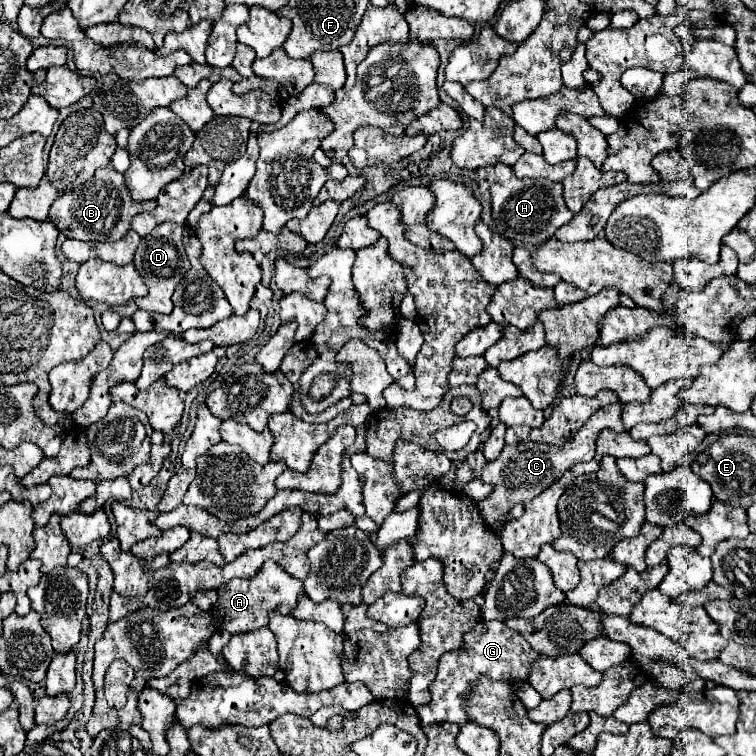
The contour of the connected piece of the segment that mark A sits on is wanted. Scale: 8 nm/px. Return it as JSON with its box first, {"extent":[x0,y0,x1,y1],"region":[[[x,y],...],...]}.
{"extent":[211,560,303,634],"region":[[[267,560],[263,568],[253,578],[231,578],[227,584],[217,588],[217,602],[213,604],[211,614],[215,616],[215,626],[219,630],[227,630],[229,634],[251,632],[255,628],[263,628],[269,624],[269,610],[277,610],[281,614],[291,614],[299,596],[303,596],[303,582],[283,572],[279,564]]]}

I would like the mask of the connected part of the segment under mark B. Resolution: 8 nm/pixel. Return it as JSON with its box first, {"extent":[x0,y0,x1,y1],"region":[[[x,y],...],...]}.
{"extent":[49,166,155,242],"region":[[[111,166],[97,170],[85,184],[79,188],[61,194],[49,210],[49,222],[53,222],[65,238],[81,240],[81,242],[115,242],[125,236],[131,228],[133,216],[141,212],[153,212],[155,202],[135,202],[129,194],[125,176],[115,172]]]}

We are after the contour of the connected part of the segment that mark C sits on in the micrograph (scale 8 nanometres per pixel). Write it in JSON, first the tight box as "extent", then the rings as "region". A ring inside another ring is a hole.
{"extent":[477,402,623,526],"region":[[[621,402],[599,408],[587,420],[587,424],[563,448],[555,448],[555,446],[547,446],[547,444],[529,444],[529,442],[527,444],[505,446],[501,456],[495,462],[487,462],[483,472],[481,472],[483,482],[487,482],[487,484],[491,484],[495,488],[491,492],[491,496],[487,496],[487,500],[481,500],[477,504],[479,510],[481,510],[483,520],[489,526],[495,526],[495,522],[499,518],[503,518],[515,504],[529,502],[535,496],[539,496],[543,492],[543,488],[549,488],[571,466],[575,466],[579,462],[593,460],[593,456],[595,456],[595,440],[597,440],[597,436],[599,436],[599,432],[603,428],[611,428],[615,432],[623,432],[621,412],[623,412],[623,404]]]}

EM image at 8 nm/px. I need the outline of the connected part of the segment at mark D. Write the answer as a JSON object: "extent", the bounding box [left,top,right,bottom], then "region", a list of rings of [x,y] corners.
{"extent":[133,222,189,314],"region":[[[171,222],[159,224],[149,236],[141,238],[133,264],[149,288],[149,294],[145,298],[135,298],[135,304],[141,310],[169,314],[173,310],[173,302],[171,302],[173,290],[179,284],[179,280],[185,276],[185,272],[189,270],[189,260],[183,248],[183,226],[171,224]]]}

